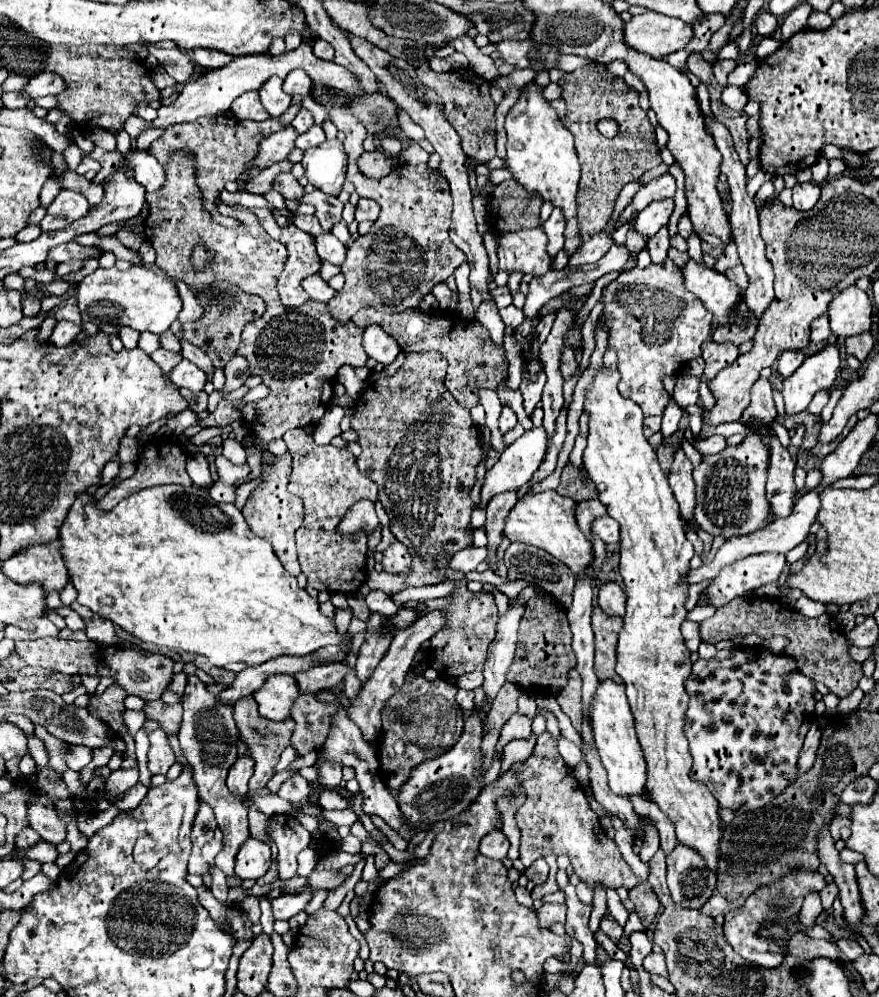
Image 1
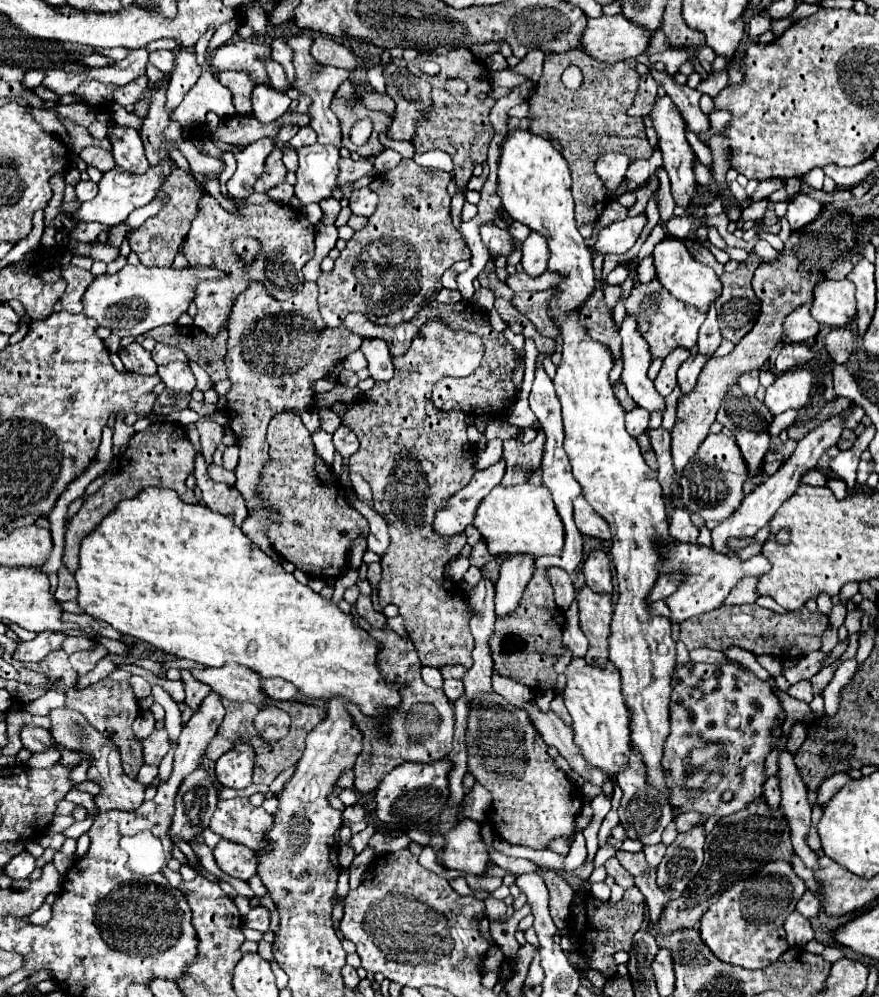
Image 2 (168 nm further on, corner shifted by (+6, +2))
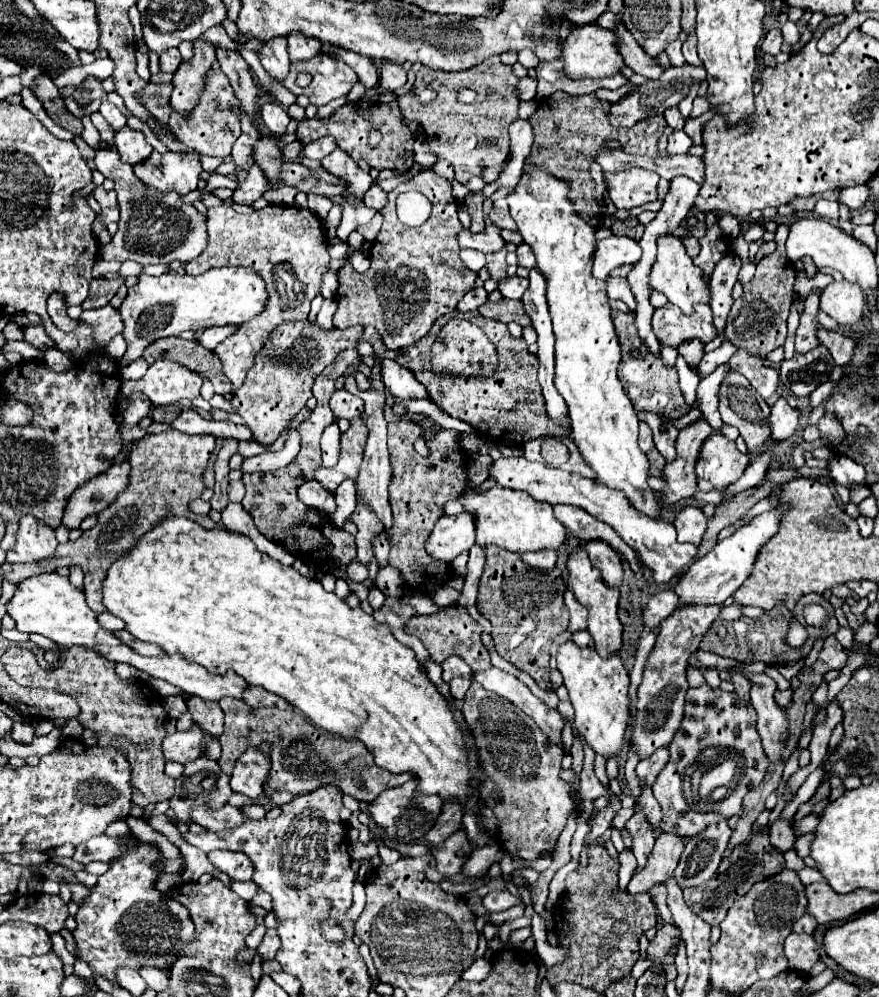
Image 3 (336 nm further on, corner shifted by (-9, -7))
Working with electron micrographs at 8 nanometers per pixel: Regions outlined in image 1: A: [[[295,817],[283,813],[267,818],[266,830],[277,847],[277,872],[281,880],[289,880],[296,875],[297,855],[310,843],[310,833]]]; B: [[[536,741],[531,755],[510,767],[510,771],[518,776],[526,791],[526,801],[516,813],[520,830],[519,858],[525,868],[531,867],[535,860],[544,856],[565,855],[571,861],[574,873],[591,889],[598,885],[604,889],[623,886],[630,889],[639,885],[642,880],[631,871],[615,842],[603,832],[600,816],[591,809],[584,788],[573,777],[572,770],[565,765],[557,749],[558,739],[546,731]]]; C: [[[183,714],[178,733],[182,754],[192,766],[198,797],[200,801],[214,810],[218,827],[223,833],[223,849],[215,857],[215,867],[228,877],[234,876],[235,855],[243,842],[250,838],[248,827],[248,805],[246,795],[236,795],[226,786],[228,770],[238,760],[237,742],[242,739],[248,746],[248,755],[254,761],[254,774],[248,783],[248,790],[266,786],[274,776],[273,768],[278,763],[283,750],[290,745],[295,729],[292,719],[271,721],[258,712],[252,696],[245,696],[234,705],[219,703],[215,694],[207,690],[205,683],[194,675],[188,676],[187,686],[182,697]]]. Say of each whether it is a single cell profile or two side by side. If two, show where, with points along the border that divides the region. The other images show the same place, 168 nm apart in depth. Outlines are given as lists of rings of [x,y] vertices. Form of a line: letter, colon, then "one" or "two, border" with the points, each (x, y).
A: one
B: one
C: two, border (234, 705), (233, 719), (240, 737)

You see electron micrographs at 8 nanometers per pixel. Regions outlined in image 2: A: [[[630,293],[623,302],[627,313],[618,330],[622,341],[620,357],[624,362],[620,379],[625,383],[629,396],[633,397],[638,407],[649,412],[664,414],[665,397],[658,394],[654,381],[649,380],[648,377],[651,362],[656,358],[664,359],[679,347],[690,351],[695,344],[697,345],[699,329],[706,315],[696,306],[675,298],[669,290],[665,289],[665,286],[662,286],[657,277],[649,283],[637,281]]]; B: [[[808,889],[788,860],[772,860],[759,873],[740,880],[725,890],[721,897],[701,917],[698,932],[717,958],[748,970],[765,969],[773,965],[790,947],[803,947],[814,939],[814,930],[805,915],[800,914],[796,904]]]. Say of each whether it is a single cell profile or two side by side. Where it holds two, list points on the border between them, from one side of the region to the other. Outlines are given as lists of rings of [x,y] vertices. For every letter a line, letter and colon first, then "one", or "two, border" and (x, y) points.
A: two, border (626, 314), (628, 313), (636, 321), (637, 329), (644, 339), (649, 356), (652, 359)
B: two, border (796, 909), (783, 922), (786, 941), (790, 946)

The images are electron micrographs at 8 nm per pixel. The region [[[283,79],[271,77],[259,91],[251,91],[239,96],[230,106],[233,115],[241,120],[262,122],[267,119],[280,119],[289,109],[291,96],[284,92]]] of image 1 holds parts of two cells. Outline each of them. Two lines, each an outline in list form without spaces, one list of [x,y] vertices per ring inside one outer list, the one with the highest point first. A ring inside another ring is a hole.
[[[271,77],[263,87],[258,91],[259,99],[262,106],[268,112],[268,116],[273,119],[280,119],[280,116],[289,109],[291,104],[291,96],[284,92],[283,79],[279,77]]]
[[[251,91],[239,96],[230,106],[233,115],[241,120],[262,122],[270,119],[267,110],[261,104],[258,91]]]

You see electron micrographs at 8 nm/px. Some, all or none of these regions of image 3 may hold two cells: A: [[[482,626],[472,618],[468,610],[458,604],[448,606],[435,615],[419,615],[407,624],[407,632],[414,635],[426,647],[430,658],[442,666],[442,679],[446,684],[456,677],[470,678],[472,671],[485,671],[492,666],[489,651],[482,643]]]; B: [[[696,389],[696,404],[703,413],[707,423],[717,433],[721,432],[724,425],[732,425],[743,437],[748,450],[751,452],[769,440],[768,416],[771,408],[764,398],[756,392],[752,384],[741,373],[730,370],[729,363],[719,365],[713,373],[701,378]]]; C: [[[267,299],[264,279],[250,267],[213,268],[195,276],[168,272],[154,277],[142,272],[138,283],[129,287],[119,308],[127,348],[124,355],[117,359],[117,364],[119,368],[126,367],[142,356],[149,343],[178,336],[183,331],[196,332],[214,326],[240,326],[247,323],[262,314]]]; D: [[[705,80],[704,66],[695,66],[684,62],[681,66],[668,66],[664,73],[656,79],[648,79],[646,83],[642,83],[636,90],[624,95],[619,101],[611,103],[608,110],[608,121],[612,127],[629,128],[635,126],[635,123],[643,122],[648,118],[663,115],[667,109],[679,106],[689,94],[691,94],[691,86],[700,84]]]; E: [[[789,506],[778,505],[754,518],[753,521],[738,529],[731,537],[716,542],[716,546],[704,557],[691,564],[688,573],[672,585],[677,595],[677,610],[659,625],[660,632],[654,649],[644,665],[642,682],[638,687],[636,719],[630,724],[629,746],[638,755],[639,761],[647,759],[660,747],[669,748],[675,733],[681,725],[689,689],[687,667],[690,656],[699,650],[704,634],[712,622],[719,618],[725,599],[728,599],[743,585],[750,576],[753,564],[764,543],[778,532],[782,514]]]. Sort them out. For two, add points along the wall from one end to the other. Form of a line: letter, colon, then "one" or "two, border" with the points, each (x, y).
A: two, border (441, 664), (449, 656), (456, 655), (465, 662), (471, 671)
B: two, border (731, 370), (722, 379), (716, 393), (718, 399), (717, 410), (723, 423)
C: one
D: one
E: two, border (720, 604), (690, 605), (677, 609)

